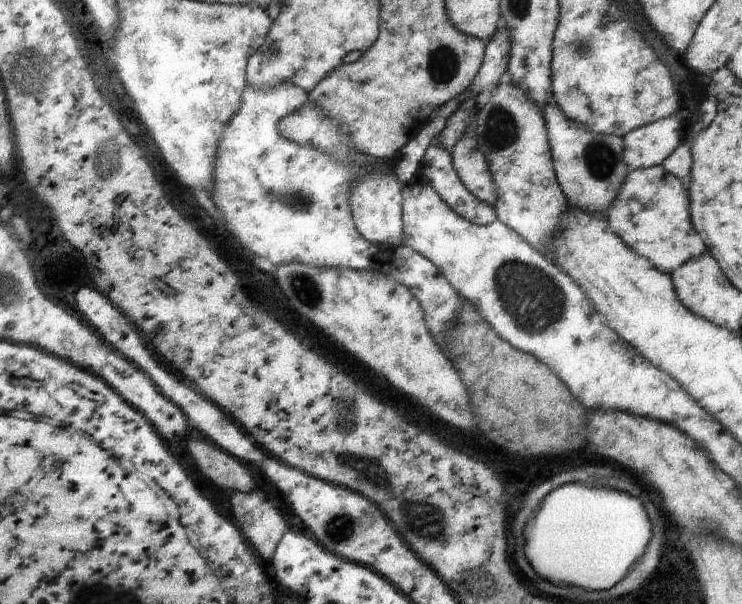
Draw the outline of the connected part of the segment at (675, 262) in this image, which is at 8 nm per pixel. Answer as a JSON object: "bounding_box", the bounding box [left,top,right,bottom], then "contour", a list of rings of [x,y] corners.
{"bounding_box":[605,165,709,274],"contour":[[[662,165],[630,170],[605,212],[612,232],[666,274],[678,270],[690,257],[709,252],[692,226],[688,192],[684,188],[686,182],[670,174]]]}

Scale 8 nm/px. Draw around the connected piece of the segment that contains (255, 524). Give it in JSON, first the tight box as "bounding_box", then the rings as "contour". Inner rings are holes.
{"bounding_box":[230,490,286,560],"contour":[[[261,490],[249,493],[234,491],[230,500],[234,518],[246,540],[264,560],[270,560],[274,556],[274,548],[286,532],[286,522]]]}

